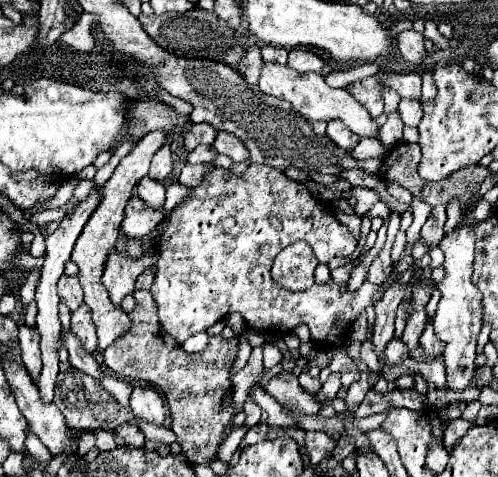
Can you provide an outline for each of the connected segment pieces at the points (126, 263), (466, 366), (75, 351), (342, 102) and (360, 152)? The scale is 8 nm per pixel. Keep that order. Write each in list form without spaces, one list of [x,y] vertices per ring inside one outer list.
[[[153,249],[148,255],[141,259],[135,260],[129,258],[127,254],[119,254],[119,252],[111,252],[107,264],[105,264],[105,272],[103,272],[103,284],[109,292],[109,298],[115,306],[121,308],[121,302],[127,294],[135,292],[135,280],[137,276],[145,270],[145,268],[154,266],[154,261],[159,256],[157,249]]]
[[[473,196],[467,202],[467,208],[463,210],[463,220],[447,232],[447,236],[441,240],[439,248],[445,254],[445,278],[437,282],[437,290],[441,292],[441,300],[437,306],[437,314],[433,316],[433,326],[437,336],[447,342],[443,352],[443,364],[447,368],[447,386],[451,390],[465,390],[473,378],[475,372],[475,344],[477,334],[481,330],[481,292],[471,282],[473,272],[473,250],[475,250],[475,224],[467,224],[467,214],[479,204],[479,196]]]
[[[63,330],[63,338],[65,338],[65,348],[69,352],[69,364],[71,366],[79,368],[85,374],[91,374],[93,378],[103,376],[103,370],[101,370],[99,362],[89,352],[83,352],[77,336],[73,336],[69,330]]]
[[[263,64],[261,68],[261,76],[257,86],[275,98],[287,100],[289,104],[293,104],[293,108],[305,116],[311,124],[319,122],[319,120],[331,120],[331,118],[339,118],[347,124],[347,128],[351,128],[357,136],[377,136],[379,128],[373,122],[373,118],[369,116],[369,112],[343,88],[329,88],[323,80],[323,76],[315,74],[315,72],[295,72],[289,66],[283,64]]]
[[[360,138],[357,146],[353,149],[352,155],[357,160],[383,159],[391,147],[383,146],[379,140],[374,138]]]

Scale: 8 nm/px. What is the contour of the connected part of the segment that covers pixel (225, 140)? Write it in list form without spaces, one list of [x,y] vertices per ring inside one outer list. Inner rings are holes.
[[[229,132],[217,134],[217,138],[213,142],[213,150],[219,154],[227,154],[233,162],[249,160],[249,152],[247,152],[247,146],[243,144],[243,140],[239,140],[235,134],[229,134]]]

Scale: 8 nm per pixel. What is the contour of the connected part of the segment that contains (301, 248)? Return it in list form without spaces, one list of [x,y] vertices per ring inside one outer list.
[[[307,242],[287,246],[273,262],[273,280],[289,290],[307,290],[315,284],[313,270],[319,264]]]

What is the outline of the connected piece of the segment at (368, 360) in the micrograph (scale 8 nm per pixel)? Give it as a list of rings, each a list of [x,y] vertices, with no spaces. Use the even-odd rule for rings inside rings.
[[[364,341],[361,348],[361,360],[367,364],[369,369],[373,372],[377,372],[381,376],[381,366],[378,358],[373,351],[373,345],[371,341]]]

